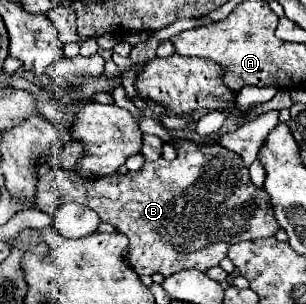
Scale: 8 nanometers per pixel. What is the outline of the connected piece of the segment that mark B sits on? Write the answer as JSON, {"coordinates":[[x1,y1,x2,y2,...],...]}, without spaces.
{"coordinates":[[173,138,173,144,177,150,175,160,167,162,159,158,153,162,145,162,143,168,137,172,83,180,75,172,55,168,39,178,39,210,51,214,55,212,55,208,61,208,67,202,79,202,83,206,89,206,99,214,101,222,113,224,117,232,129,238,127,264,137,274,159,272,163,276,171,276,185,268,197,268,201,272,207,272,209,268,219,266,223,258,227,258,231,244,257,238,271,238,281,230,275,220,275,214,271,212,271,204,267,204,267,192,263,192,263,188,251,182,247,166,243,164,243,160,239,160,239,156,235,156,235,152,217,144,197,144,185,138]]}

